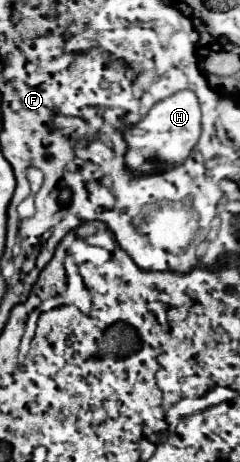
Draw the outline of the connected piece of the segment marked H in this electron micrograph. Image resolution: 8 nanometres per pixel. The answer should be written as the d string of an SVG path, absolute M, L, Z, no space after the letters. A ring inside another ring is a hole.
M179 91L159 101L139 123L127 129L125 139L128 148L125 163L129 169L137 173L153 173L161 169L161 165L183 163L189 157L191 149L197 145L199 137L201 137L199 99L193 91ZM153 155L161 155L161 157L155 157L153 161Z

